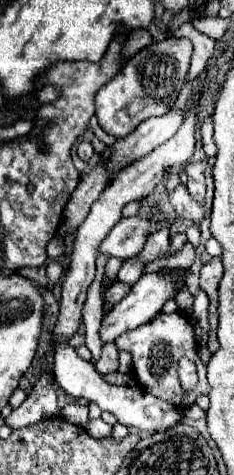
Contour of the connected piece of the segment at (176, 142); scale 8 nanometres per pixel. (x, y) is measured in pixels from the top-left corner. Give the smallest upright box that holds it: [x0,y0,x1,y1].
[53,105,201,339]

